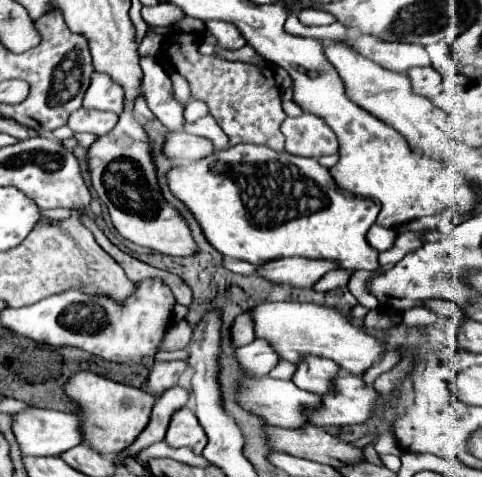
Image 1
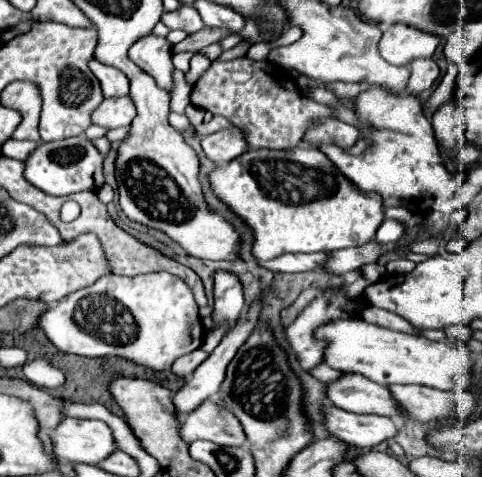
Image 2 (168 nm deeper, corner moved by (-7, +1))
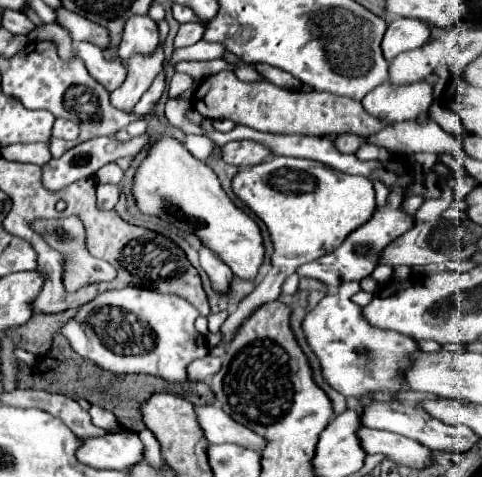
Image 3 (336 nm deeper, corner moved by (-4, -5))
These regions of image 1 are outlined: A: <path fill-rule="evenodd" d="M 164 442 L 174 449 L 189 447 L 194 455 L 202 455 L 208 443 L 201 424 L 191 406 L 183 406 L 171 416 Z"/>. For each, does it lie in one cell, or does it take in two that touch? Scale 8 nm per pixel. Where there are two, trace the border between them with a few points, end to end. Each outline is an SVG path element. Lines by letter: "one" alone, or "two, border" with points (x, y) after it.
A: one

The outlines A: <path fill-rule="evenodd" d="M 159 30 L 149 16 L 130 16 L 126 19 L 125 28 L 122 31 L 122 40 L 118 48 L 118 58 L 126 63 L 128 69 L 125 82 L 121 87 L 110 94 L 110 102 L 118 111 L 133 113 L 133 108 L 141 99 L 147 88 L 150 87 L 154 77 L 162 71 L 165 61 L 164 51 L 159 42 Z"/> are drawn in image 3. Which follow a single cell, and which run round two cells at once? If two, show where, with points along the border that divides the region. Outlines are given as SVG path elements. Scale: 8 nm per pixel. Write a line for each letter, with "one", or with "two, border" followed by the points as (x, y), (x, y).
A: two, border (159, 46), (150, 55), (133, 55), (126, 64)

